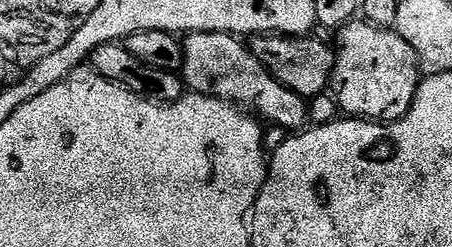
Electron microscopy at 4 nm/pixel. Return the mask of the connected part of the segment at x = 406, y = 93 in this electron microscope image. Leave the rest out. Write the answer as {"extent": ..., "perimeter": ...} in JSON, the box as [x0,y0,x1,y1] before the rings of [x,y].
{"extent":[330,21,422,123],"perimeter":[[[367,21],[348,23],[339,28],[339,35],[340,44],[334,47],[330,94],[344,110],[341,112],[378,123],[397,123],[406,117],[422,78],[422,64],[410,44],[395,29],[376,27]]]}

